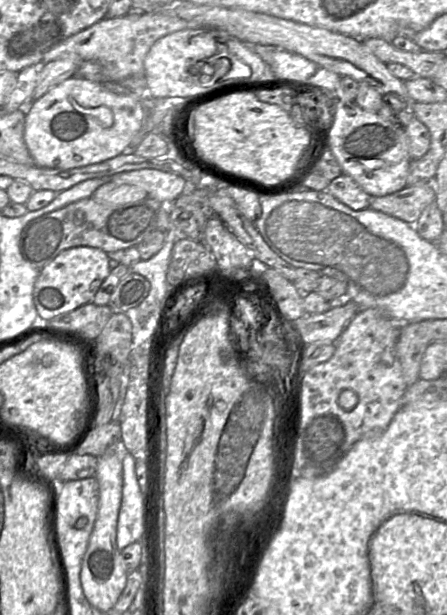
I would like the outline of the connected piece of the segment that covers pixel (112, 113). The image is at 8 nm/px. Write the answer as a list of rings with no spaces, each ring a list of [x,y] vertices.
[[[77,75],[53,87],[26,107],[24,141],[35,165],[50,169],[73,169],[101,163],[126,152],[144,126],[144,95],[146,94],[117,94],[109,91],[98,80],[89,80]]]

